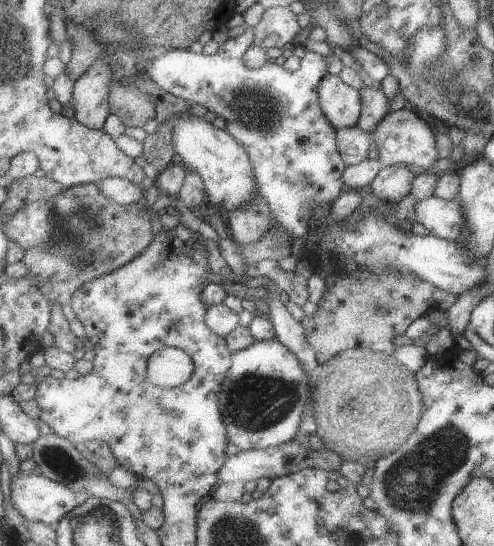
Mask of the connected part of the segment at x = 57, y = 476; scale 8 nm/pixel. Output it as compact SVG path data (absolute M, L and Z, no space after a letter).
M55 432L50 435L42 435L34 445L35 462L40 466L42 472L48 476L48 478L68 484L68 486L74 488L76 492L86 491L90 492L90 494L94 494L94 497L124 502L128 505L128 508L132 510L134 516L138 520L145 520L145 512L136 504L134 494L130 494L129 489L118 488L118 486L108 478L110 474L102 472L102 468L96 466L94 462L90 462L90 460L82 454L82 451L78 448L77 444L74 444L71 440L68 440L68 438L64 438Z

